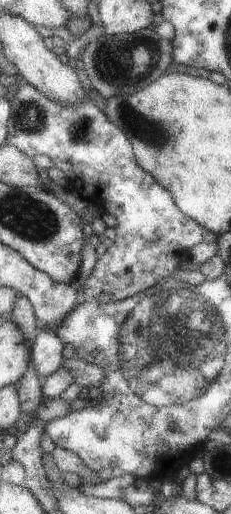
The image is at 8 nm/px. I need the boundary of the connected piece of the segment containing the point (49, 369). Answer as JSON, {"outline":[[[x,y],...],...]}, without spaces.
{"outline":[[[43,329],[32,348],[32,360],[42,380],[62,368],[65,344],[53,329]]]}

